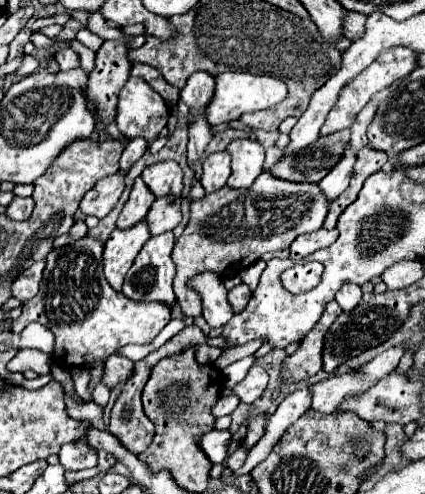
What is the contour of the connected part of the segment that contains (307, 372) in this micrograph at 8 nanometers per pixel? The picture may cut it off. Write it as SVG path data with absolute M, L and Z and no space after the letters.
M330 301L326 305L322 319L318 319L318 323L312 327L310 335L306 335L306 339L302 339L300 347L282 361L282 381L284 383L296 383L296 381L308 379L322 369L324 335L326 335L330 323L340 313L342 313L342 309L338 307L336 301Z

